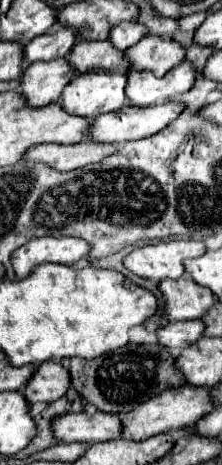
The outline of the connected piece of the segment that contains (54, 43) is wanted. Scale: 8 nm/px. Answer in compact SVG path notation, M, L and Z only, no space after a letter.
M60 27L58 33L44 33L24 45L24 61L36 63L66 57L76 41L78 39L74 39L74 31L66 31L66 27Z

